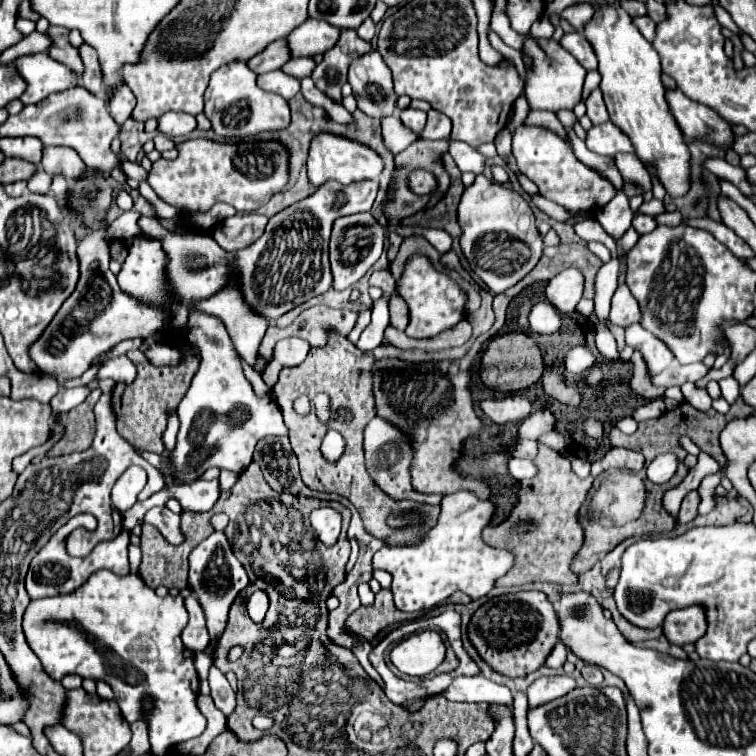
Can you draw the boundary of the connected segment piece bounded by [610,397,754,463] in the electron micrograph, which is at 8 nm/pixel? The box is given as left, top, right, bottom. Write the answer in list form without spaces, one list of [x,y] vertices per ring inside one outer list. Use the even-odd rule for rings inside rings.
[[[738,397],[732,405],[730,405],[730,411],[726,415],[720,415],[718,411],[710,409],[710,411],[698,411],[694,409],[690,403],[682,401],[678,407],[666,411],[664,415],[656,417],[656,419],[646,419],[646,421],[640,421],[640,427],[634,435],[624,435],[618,427],[614,427],[610,431],[610,443],[614,447],[626,447],[626,449],[634,449],[638,453],[642,453],[646,457],[646,463],[650,463],[656,455],[662,455],[662,453],[676,453],[680,459],[686,457],[686,451],[680,447],[680,437],[686,435],[690,437],[692,441],[698,441],[698,445],[704,445],[704,447],[720,447],[720,431],[726,427],[726,423],[730,423],[732,419],[740,419],[740,417],[748,417],[752,415],[754,409],[750,405],[746,405],[742,401],[742,397]]]

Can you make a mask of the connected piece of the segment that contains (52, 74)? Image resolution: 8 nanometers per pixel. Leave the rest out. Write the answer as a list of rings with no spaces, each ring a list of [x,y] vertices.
[[[46,51],[44,53],[32,53],[16,59],[18,73],[28,83],[28,89],[20,97],[24,105],[42,101],[44,97],[60,91],[68,91],[78,85],[78,77],[72,69],[52,59]]]

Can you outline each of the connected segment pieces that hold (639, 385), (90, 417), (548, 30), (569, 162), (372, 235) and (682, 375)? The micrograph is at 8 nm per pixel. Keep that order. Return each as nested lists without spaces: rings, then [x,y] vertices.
[[[634,353],[629,360],[632,367],[632,381],[630,381],[630,387],[646,397],[646,399],[654,399],[654,397],[660,397],[664,395],[664,387],[656,387],[652,385],[652,377],[648,377],[648,371],[646,371],[646,365],[640,353]]]
[[[94,389],[82,405],[74,407],[66,415],[66,433],[64,433],[62,441],[56,443],[56,447],[48,453],[50,457],[68,455],[74,451],[86,451],[92,445],[92,439],[94,439],[94,411],[92,409],[100,395],[102,393],[98,389]]]
[[[540,17],[530,28],[530,37],[551,38],[554,33],[554,26],[550,23],[548,17]]]
[[[518,127],[512,139],[512,153],[518,161],[520,171],[538,185],[540,195],[572,213],[596,211],[616,195],[616,189],[608,179],[602,179],[596,171],[588,169],[582,161],[578,161],[570,147],[556,133],[544,127]]]
[[[356,213],[356,215],[340,217],[334,223],[332,237],[330,237],[330,265],[332,265],[332,277],[334,277],[332,287],[336,291],[348,289],[350,285],[358,283],[366,275],[366,271],[380,259],[384,237],[390,231],[400,231],[400,229],[388,227],[388,231],[384,231],[384,227],[376,221],[372,213]]]
[[[692,363],[692,365],[670,365],[668,369],[664,369],[662,373],[658,373],[654,377],[656,385],[664,385],[664,387],[672,387],[672,385],[682,385],[686,381],[698,381],[704,375],[708,375],[710,367],[706,367],[704,363]]]

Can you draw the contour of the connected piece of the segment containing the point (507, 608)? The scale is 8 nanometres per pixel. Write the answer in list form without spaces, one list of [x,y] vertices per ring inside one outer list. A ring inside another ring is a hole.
[[[518,591],[486,601],[470,619],[468,637],[492,669],[508,677],[524,677],[544,665],[560,641],[560,623],[546,593]]]

